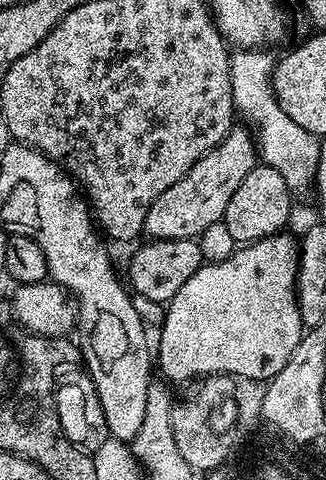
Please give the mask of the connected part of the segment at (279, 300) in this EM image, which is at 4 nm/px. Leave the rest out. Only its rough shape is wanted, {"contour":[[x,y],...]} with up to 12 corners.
{"contour":[[296,236],[204,262],[166,304],[168,384],[269,381],[305,334]]}

